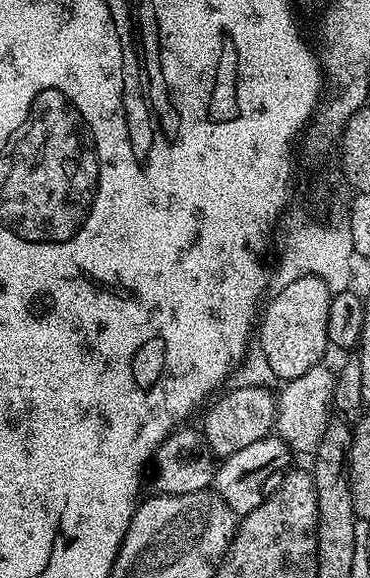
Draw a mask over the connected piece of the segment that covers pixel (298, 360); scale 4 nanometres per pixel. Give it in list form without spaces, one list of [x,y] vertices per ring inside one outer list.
[[[315,276],[297,278],[295,282],[277,288],[273,293],[273,301],[264,305],[259,316],[259,352],[265,357],[267,366],[271,366],[277,375],[278,381],[284,382],[299,378],[299,374],[307,374],[307,370],[326,359],[325,351],[330,351],[331,348],[327,338],[327,318],[333,294]]]

